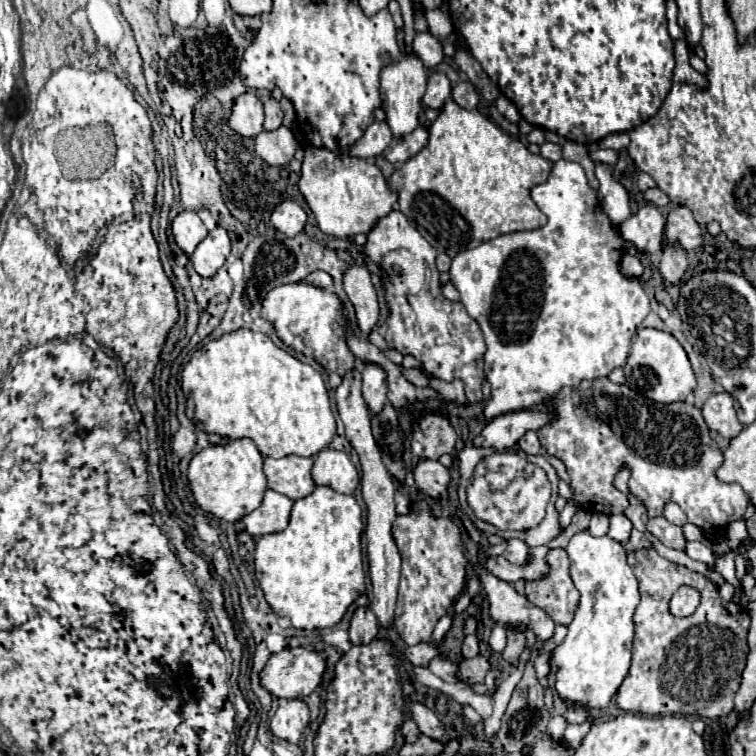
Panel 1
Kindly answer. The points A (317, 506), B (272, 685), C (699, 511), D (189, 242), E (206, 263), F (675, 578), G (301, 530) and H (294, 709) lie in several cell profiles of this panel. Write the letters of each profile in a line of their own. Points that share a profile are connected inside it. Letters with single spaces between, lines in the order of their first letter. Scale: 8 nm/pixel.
A G
B
C
D
E
F
H

